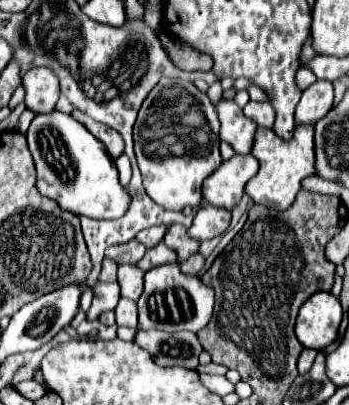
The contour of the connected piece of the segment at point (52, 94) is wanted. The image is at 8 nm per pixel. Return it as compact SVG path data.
M33 68L23 76L23 88L27 92L25 104L35 114L55 110L59 98L59 80L49 68Z

